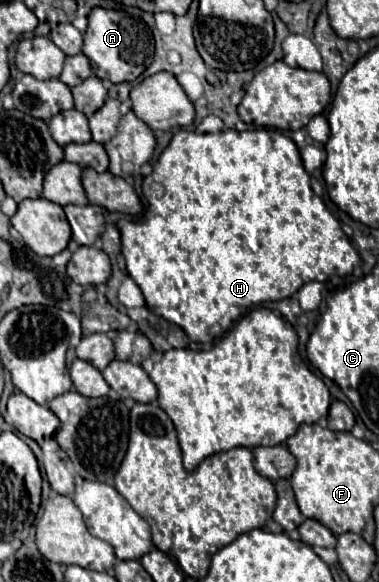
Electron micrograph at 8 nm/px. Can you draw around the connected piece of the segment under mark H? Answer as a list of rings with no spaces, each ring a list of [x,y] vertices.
[[[274,128],[246,130],[246,132],[224,130],[218,134],[196,134],[196,132],[180,130],[178,134],[174,134],[168,148],[160,154],[152,174],[144,178],[142,194],[148,200],[148,210],[144,212],[144,216],[140,220],[121,219],[118,222],[118,230],[122,234],[122,254],[126,258],[126,270],[144,292],[144,298],[150,310],[180,326],[194,342],[211,342],[218,336],[222,336],[240,316],[244,316],[250,308],[262,302],[284,300],[296,294],[296,290],[306,282],[312,282],[312,280],[324,282],[334,274],[350,274],[360,264],[360,256],[356,254],[350,238],[342,232],[340,222],[328,212],[324,202],[314,194],[310,186],[310,176],[304,170],[298,146],[288,136],[280,134]]]

